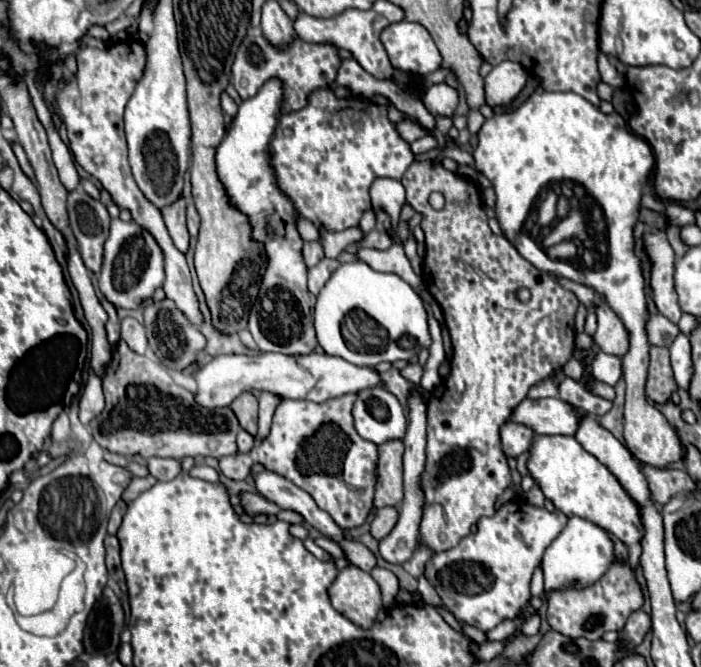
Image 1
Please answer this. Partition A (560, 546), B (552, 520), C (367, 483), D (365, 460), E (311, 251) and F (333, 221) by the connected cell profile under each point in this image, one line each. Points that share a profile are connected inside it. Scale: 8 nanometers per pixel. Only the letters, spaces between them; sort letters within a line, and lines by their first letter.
A
B
C D
E
F

